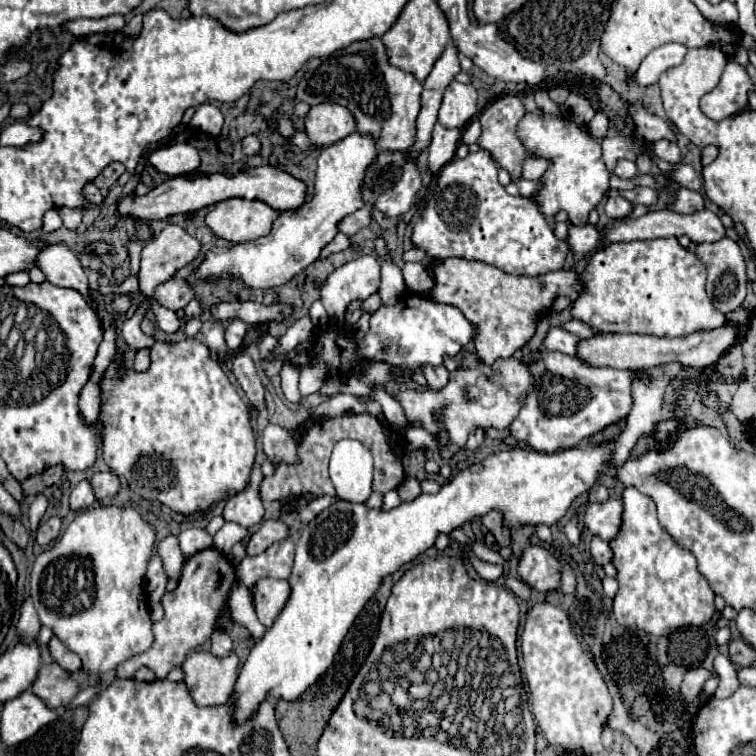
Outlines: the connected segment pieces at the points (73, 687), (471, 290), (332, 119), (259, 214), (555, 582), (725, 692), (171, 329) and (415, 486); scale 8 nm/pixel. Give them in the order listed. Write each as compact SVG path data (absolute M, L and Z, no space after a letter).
M56 662L44 664L38 672L36 682L32 684L32 692L40 696L50 708L66 706L78 694L76 680L64 672Z
M448 258L432 260L434 288L430 290L430 298L440 304L452 304L464 312L464 318L470 324L476 324L476 354L492 364L496 358L508 358L518 348L522 348L536 330L536 320L542 312L558 312L570 308L570 304L580 294L578 274L570 270L548 272L536 278L528 276L512 276L490 264L464 260L464 258Z
M338 104L312 106L304 118L304 124L310 144L318 148L330 146L356 130L352 112Z
M228 198L216 204L216 208L206 216L206 224L220 238L240 244L266 236L272 230L272 220L276 220L276 216L278 210L262 200Z
M528 546L520 558L518 574L530 586L542 594L560 590L562 564L542 546Z
M719 654L714 659L713 668L719 679L719 685L714 697L724 699L731 696L740 686L735 665L729 657Z
M150 298L150 308L152 308L154 316L156 316L156 324L158 324L166 334L174 334L174 332L178 332L178 328L180 328L180 320L178 320L178 316L176 316L172 310L160 306L154 298Z
M406 478L398 488L398 494L404 502L412 502L416 496L420 496L420 482L416 478Z

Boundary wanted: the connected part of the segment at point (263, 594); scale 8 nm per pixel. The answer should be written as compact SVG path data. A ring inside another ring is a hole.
M264 578L254 588L254 608L258 614L258 620L270 628L276 616L280 614L280 608L288 602L288 580L276 580L276 578Z

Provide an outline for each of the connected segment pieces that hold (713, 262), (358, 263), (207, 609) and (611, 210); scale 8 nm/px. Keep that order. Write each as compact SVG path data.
M724 238L718 242L710 242L710 244L702 242L696 246L696 256L708 270L706 292L708 292L708 298L712 298L710 302L714 304L714 308L722 314L728 314L740 308L740 304L746 298L746 264L744 264L744 256L738 244L732 238Z
M358 256L336 268L320 288L320 300L328 316L342 322L344 308L354 300L366 300L380 286L380 262L374 256Z
M216 548L200 550L194 556L190 556L186 562L196 562L196 564L184 564L178 586L172 592L166 592L162 596L164 618L154 624L156 640L152 648L120 664L116 668L116 678L132 678L134 672L142 666L148 666L156 674L156 678L166 678L166 674L174 666L180 666L184 662L186 654L192 648L208 642L212 632L220 628L220 618L228 612L230 588L238 582L234 564L220 564L230 560Z
M616 196L616 198L608 198L608 202L606 202L606 214L608 214L608 218L624 218L624 216L628 216L630 212L632 212L632 202L628 202L628 200L624 200L622 196Z

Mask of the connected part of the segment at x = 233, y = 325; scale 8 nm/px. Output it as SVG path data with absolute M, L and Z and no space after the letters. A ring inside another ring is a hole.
M238 318L232 320L232 322L228 322L228 326L226 326L226 344L232 350L236 350L242 344L242 340L244 340L246 330L248 330L248 324L242 322L242 320L238 320Z

